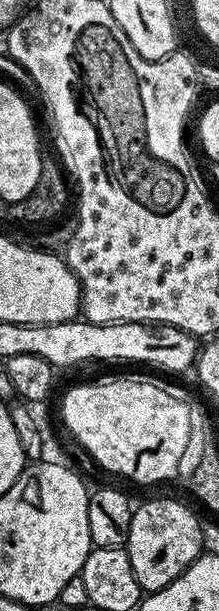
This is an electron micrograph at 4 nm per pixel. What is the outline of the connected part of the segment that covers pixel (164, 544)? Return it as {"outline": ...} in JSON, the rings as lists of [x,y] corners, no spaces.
{"outline":[[[154,498],[135,509],[124,547],[139,588],[153,592],[172,584],[203,553],[202,522],[174,498]]]}

